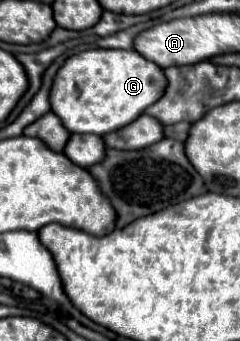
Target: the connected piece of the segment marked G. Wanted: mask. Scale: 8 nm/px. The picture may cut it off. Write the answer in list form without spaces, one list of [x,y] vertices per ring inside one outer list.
[[[96,48],[66,60],[54,78],[50,104],[52,112],[60,116],[70,132],[104,136],[134,122],[164,94],[164,90],[164,70],[158,64],[146,60],[140,52]]]

